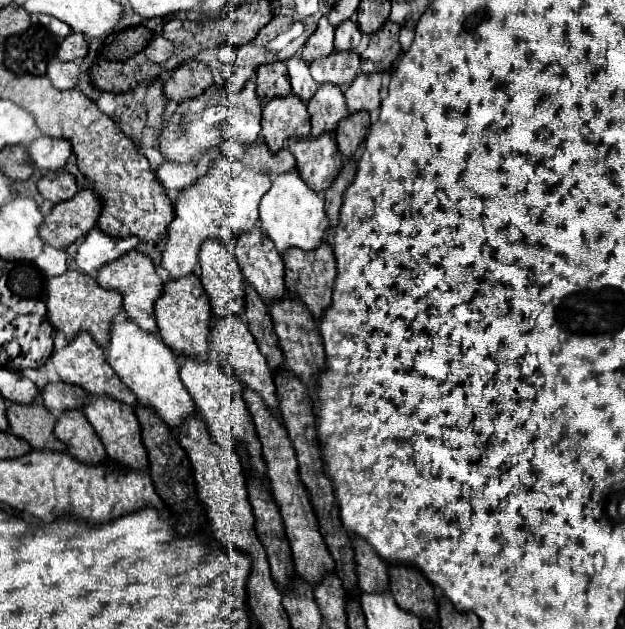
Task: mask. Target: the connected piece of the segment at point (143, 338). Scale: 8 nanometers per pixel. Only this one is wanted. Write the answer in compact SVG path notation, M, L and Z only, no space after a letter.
M121 314L111 324L105 354L111 368L137 394L137 400L143 406L153 408L171 428L177 428L183 418L195 410L195 404L179 378L179 358L157 332L143 332L135 322L131 322L131 318Z

